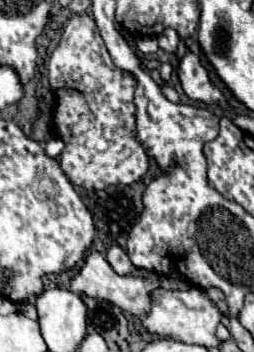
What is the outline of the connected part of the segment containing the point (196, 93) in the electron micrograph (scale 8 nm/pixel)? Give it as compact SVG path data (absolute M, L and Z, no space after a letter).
M187 53L179 63L179 81L183 85L183 91L189 99L201 103L201 105L219 105L223 109L229 109L227 97L221 89L217 89L211 79L205 63L199 55Z

